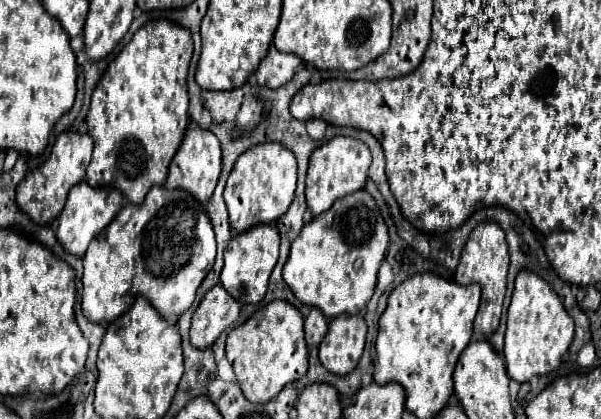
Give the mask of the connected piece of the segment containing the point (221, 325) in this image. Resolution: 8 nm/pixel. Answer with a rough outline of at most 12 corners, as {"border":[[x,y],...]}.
{"border":[[221,285],[193,313],[191,345],[211,347],[241,305]]}

